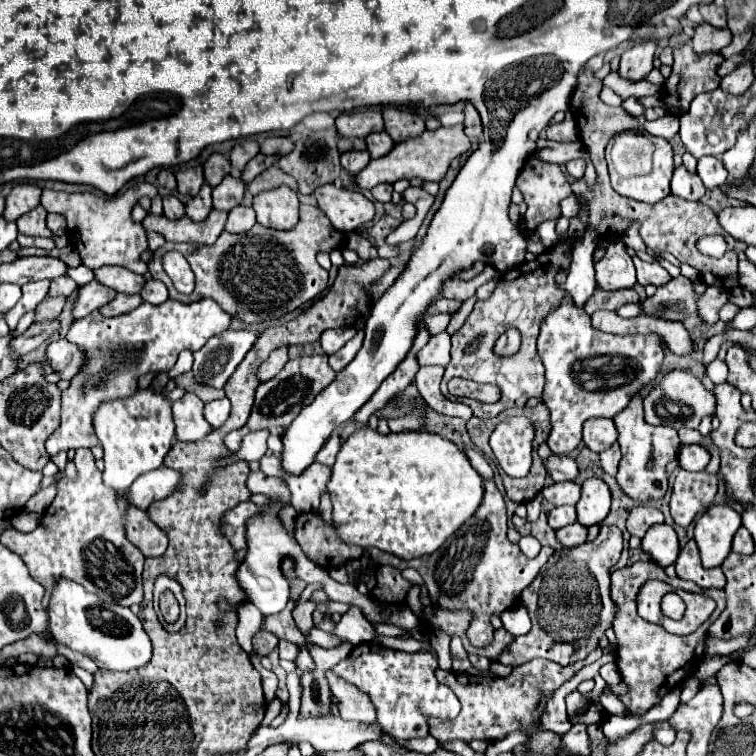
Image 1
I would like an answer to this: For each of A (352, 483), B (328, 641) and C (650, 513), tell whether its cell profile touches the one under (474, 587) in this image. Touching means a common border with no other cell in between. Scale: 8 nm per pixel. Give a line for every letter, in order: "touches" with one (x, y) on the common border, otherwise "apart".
A: touches (456, 530)
B: apart
C: apart

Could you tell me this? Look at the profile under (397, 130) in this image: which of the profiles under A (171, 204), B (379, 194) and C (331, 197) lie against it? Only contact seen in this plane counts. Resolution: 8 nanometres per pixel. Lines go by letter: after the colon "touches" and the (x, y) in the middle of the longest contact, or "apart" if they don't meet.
A: apart
B: apart
C: apart

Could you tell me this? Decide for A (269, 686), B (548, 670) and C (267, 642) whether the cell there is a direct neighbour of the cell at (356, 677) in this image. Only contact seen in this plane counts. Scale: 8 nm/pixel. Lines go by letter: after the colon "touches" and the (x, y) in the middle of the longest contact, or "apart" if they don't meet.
A: apart
B: touches (454, 695)
C: apart

